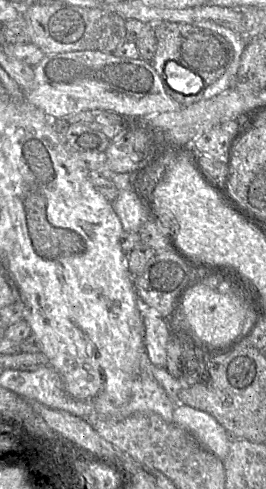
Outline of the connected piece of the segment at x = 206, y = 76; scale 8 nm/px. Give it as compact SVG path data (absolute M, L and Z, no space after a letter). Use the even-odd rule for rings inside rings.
M163 21L153 26L157 47L150 64L160 76L166 93L181 104L182 108L198 103L203 99L206 88L216 82L229 68L233 60L233 48L231 44L218 33L205 27L198 27L196 24ZM167 62L175 62L199 75L203 80L202 89L195 95L183 95L170 89L166 82L165 66Z

